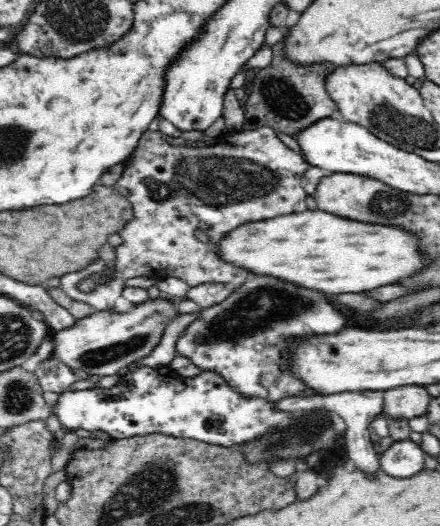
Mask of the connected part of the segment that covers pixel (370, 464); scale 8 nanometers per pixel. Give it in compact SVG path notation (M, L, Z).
M367 390L363 392L341 392L331 396L319 395L287 395L277 401L277 407L287 411L311 411L324 409L331 412L337 412L346 424L344 433L345 441L343 443L346 458L367 473L375 472L380 467L380 460L375 458L376 450L374 442L370 437L369 425L378 416L383 413L384 400L382 391Z

